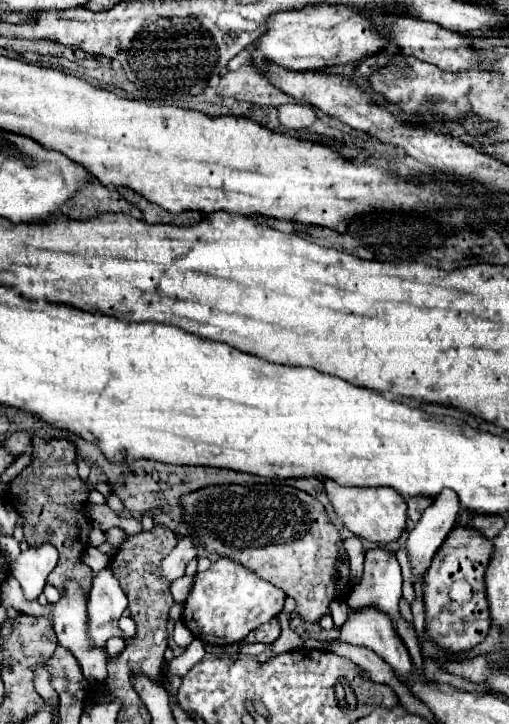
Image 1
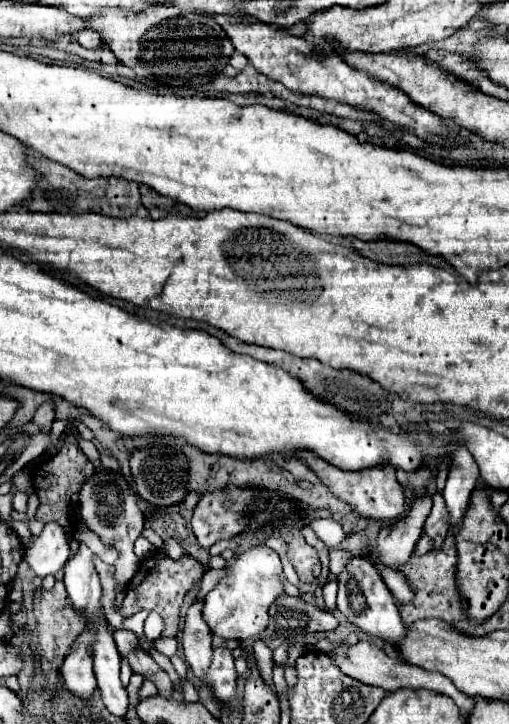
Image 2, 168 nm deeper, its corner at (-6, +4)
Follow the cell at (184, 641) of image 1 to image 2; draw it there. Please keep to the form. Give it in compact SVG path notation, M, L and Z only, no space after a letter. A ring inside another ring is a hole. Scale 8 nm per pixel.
M202 598L194 600L186 612L182 644L188 666L202 682L206 682L206 670L210 668L212 658L212 630L202 618L202 602Z

